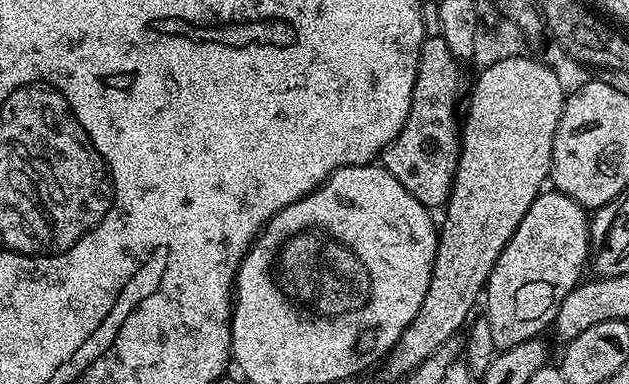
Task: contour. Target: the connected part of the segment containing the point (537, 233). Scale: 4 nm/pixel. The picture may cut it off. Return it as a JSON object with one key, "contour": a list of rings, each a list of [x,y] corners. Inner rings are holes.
{"contour":[[[544,190],[529,206],[525,218],[521,218],[521,226],[509,238],[505,250],[501,250],[501,258],[493,266],[487,279],[485,319],[489,322],[489,330],[493,333],[496,349],[512,348],[526,340],[534,340],[543,331],[550,329],[555,322],[555,315],[565,302],[565,294],[573,290],[576,284],[584,279],[583,264],[588,263],[591,251],[591,226],[588,209],[580,206],[576,200],[554,190]]]}

